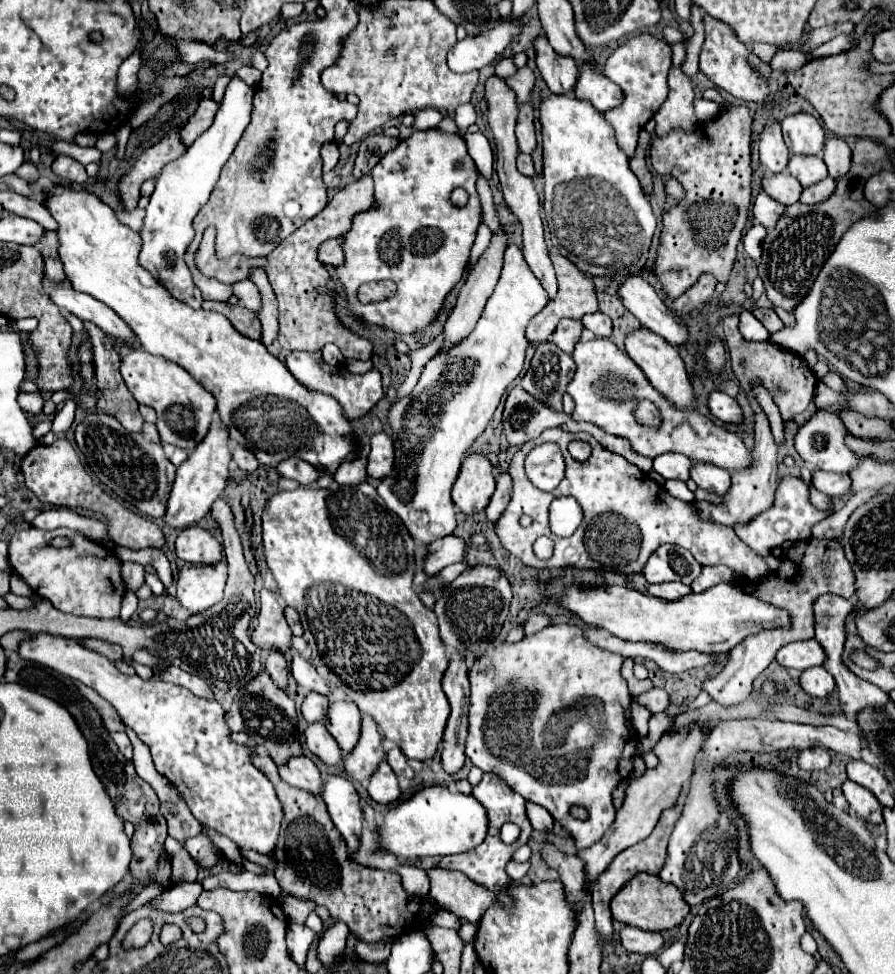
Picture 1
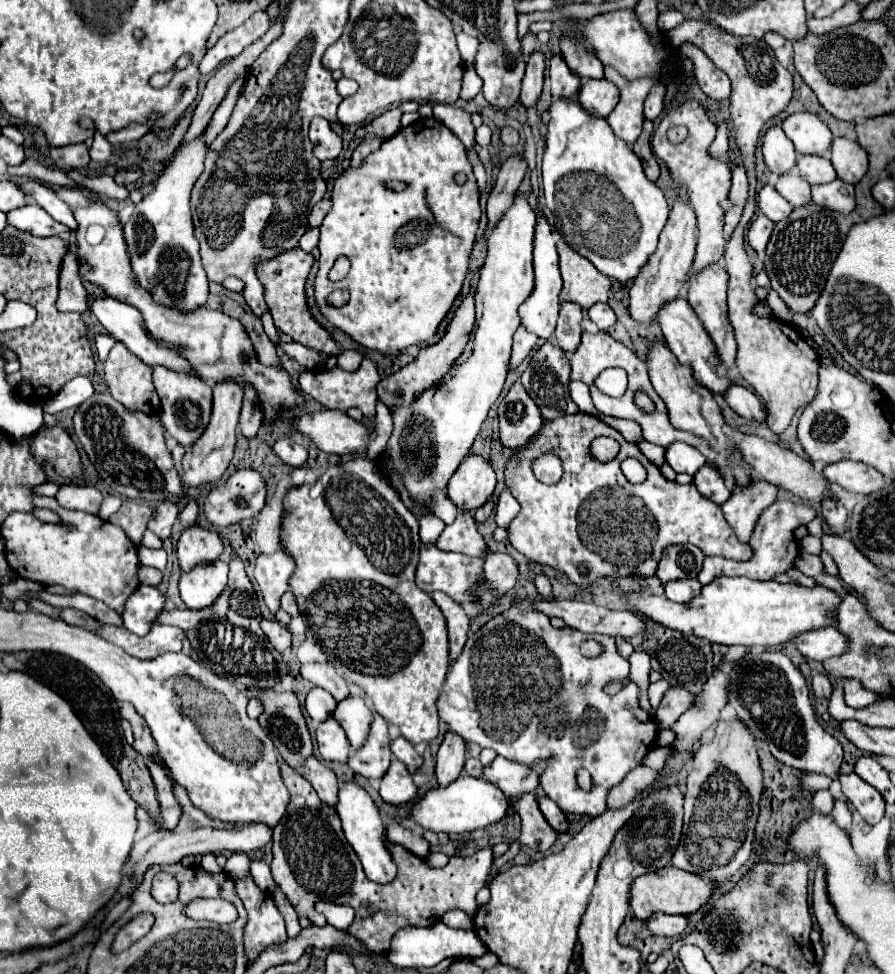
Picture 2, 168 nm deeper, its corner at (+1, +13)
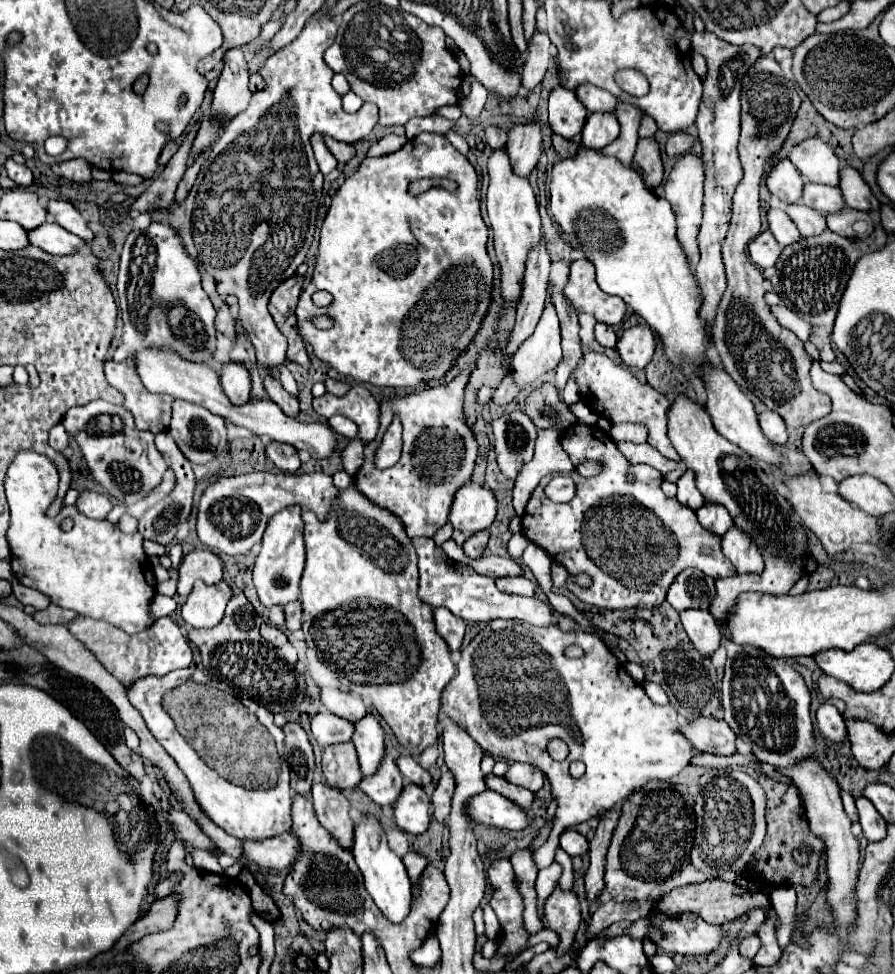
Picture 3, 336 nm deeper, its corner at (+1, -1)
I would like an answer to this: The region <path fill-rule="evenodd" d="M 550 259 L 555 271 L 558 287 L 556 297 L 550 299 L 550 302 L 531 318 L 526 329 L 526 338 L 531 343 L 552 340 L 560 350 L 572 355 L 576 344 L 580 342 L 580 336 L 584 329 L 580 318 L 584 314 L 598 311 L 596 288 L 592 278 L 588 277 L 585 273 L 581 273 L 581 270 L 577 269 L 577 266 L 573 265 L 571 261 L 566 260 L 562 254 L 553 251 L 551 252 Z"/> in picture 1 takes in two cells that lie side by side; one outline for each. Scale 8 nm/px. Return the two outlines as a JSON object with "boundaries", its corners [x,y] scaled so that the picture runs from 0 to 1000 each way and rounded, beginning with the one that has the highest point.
{"boundaries":[[[[616,259],[615,266],[620,278],[623,297],[621,305],[615,307],[615,310],[593,326],[588,338],[588,347],[590,347],[593,352],[599,350],[600,352],[615,350],[622,332],[630,326],[646,329],[651,325],[653,322],[668,319],[666,296],[661,285],[657,284],[654,280],[649,280],[649,277],[645,276],[645,273],[640,272],[638,268],[632,267],[632,265],[623,259]]],[[[630,326],[620,337],[616,349],[622,353],[622,356],[629,361],[639,364],[640,358],[646,351],[653,338],[648,328]]]]}

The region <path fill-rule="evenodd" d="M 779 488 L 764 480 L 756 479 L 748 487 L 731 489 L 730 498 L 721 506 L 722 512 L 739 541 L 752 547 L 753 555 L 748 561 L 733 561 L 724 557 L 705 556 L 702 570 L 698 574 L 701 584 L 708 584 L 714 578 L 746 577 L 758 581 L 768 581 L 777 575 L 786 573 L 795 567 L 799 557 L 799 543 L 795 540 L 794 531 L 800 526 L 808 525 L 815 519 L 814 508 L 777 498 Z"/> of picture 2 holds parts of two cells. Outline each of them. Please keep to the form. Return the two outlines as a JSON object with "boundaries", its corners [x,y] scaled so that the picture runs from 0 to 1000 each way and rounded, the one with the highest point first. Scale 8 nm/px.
{"boundaries":[[[[847,491],[836,500],[817,502],[816,511],[806,522],[826,555],[837,559],[851,526],[867,514],[869,504],[866,498]]],[[[867,511],[867,514],[851,526],[842,546],[840,546],[840,551],[837,553],[837,560],[841,567],[840,572],[836,576],[819,576],[809,574],[809,572],[788,571],[784,585],[780,589],[780,597],[783,600],[791,600],[796,599],[798,593],[809,591],[829,591],[847,597],[858,597],[872,588],[878,588],[880,584],[888,582],[888,576],[893,572],[893,557],[888,554],[887,545],[894,540],[903,539],[913,531],[909,524],[909,522],[894,515],[887,516],[878,512]]]]}

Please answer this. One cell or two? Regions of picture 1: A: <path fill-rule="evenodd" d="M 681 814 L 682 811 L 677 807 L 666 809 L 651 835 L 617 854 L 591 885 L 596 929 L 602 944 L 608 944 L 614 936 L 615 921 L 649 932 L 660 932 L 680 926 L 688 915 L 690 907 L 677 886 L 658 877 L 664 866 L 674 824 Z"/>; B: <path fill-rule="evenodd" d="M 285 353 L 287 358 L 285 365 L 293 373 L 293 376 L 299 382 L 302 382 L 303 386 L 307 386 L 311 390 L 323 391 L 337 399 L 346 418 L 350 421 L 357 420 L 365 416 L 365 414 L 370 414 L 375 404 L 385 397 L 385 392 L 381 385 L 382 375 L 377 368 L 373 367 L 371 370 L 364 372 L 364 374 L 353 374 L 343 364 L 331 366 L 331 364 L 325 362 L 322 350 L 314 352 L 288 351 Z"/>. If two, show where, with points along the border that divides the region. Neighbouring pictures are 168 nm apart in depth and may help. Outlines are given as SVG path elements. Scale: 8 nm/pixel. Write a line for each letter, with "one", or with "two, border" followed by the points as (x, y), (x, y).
A: two, border (657, 875), (640, 871), (635, 873), (617, 891), (609, 902), (611, 918), (614, 921)
B: one

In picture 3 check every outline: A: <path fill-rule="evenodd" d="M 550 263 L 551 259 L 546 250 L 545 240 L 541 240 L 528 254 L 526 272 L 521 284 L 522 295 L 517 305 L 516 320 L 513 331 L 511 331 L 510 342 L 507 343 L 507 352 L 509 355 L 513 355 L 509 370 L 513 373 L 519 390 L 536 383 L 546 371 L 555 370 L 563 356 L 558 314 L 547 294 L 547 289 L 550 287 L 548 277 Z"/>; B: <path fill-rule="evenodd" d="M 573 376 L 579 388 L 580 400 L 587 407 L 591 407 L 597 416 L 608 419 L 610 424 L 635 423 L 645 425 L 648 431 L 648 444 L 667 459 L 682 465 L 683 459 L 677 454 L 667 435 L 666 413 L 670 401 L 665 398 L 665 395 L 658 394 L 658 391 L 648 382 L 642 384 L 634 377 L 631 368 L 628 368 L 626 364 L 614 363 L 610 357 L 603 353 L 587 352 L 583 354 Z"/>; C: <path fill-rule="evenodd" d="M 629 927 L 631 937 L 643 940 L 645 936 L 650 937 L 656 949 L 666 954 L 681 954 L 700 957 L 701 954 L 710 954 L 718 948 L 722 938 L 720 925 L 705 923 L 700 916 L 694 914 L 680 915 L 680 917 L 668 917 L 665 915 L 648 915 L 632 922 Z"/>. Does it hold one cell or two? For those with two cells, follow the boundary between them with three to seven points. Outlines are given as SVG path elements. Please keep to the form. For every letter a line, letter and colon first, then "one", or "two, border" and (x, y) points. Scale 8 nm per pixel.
A: two, border (548, 296), (535, 327), (513, 354)
B: one
C: one

